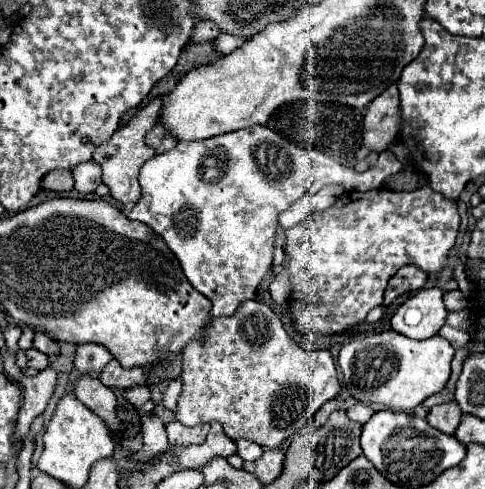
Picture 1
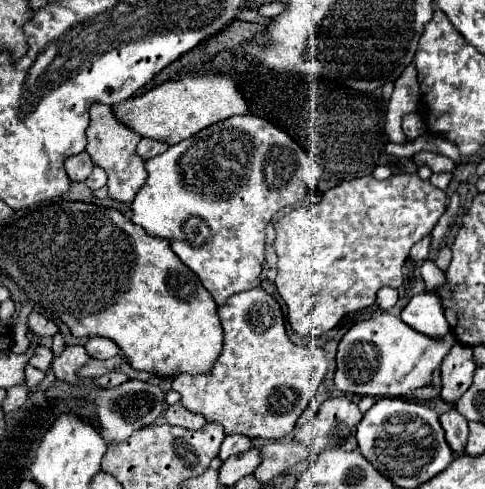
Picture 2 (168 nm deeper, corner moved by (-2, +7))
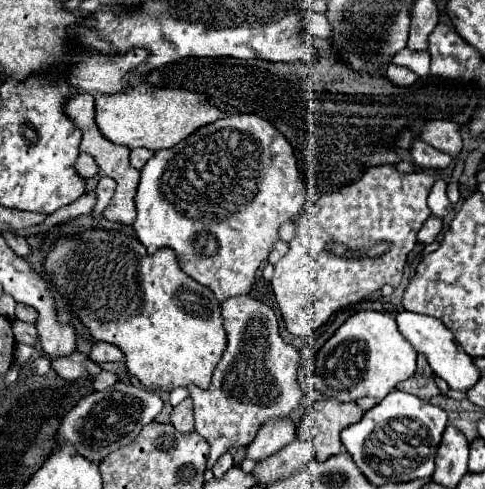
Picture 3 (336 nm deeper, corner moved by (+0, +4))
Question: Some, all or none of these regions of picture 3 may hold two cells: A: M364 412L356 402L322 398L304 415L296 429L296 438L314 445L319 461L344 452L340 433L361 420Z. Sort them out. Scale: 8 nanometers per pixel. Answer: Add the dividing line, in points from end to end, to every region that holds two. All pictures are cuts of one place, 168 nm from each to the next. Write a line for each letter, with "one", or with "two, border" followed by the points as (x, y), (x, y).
A: one

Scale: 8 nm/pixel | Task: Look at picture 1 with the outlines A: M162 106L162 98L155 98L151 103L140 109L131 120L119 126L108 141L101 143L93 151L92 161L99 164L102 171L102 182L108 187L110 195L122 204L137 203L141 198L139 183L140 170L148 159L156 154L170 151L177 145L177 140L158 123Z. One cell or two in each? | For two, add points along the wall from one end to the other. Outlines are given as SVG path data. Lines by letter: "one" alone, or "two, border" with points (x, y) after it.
A: two, border (157, 123), (144, 136), (144, 142), (156, 153)

